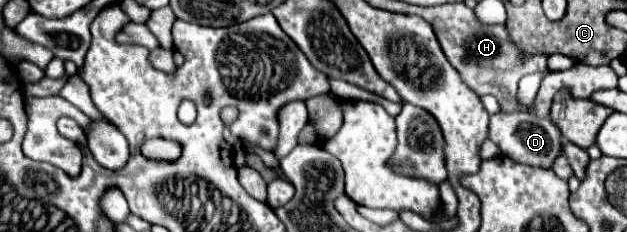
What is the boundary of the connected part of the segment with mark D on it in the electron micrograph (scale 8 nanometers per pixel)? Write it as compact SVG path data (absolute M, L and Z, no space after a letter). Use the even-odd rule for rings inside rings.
M494 114L490 116L490 140L502 150L504 156L508 156L514 162L530 164L530 166L542 166L550 168L552 160L560 154L560 132L548 118L538 120L532 114Z

